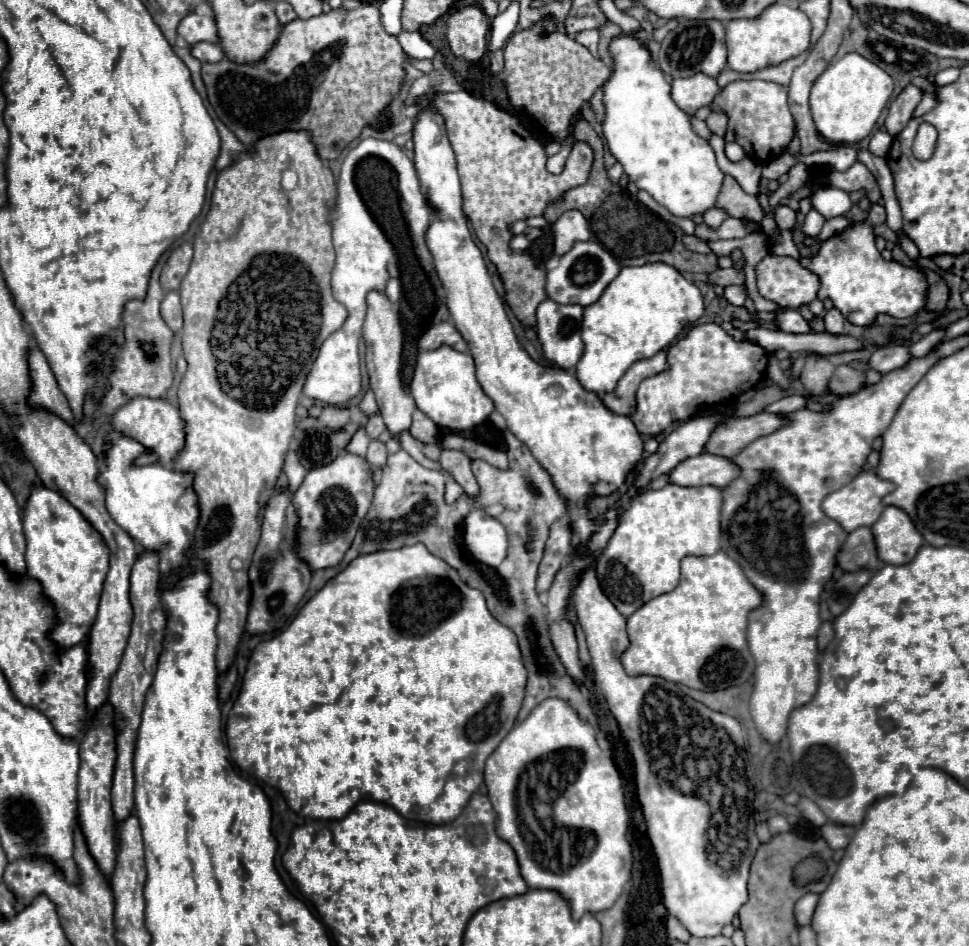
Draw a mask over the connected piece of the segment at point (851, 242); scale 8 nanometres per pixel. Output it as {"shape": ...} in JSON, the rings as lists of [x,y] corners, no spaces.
{"shape":[[[874,204],[870,214],[868,214],[866,224],[854,224],[852,228],[844,230],[842,234],[832,236],[830,240],[826,240],[820,246],[820,252],[814,258],[802,258],[800,260],[806,268],[810,268],[820,278],[818,298],[830,298],[834,302],[834,306],[854,326],[872,326],[878,314],[890,314],[894,318],[912,318],[926,306],[926,294],[928,294],[930,284],[926,282],[924,272],[918,270],[918,268],[902,266],[900,262],[894,260],[886,261],[880,256],[880,252],[878,252],[878,248],[874,244],[874,232],[870,232],[870,226],[872,224],[882,224],[882,222],[886,222],[886,210],[884,210],[884,206]]]}

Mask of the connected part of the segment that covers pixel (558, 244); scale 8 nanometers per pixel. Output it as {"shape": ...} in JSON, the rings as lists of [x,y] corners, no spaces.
{"shape":[[[568,210],[560,214],[558,220],[552,224],[552,232],[554,232],[554,252],[560,256],[566,254],[574,242],[590,238],[588,222],[584,220],[584,214],[580,210]]]}

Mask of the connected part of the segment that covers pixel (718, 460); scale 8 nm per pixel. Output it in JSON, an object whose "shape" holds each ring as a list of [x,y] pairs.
{"shape":[[[702,452],[694,458],[682,460],[672,472],[668,482],[676,486],[728,486],[740,474],[738,466],[732,464],[728,458],[712,456]]]}

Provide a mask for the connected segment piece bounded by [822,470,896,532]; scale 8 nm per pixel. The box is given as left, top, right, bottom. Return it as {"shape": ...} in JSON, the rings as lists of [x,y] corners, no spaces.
{"shape":[[[862,470],[850,484],[846,484],[844,488],[840,488],[840,490],[832,492],[830,496],[826,496],[826,500],[824,500],[824,504],[822,504],[822,510],[824,510],[832,520],[836,520],[846,532],[852,532],[852,530],[856,530],[856,528],[860,528],[860,526],[872,526],[872,524],[880,518],[880,514],[882,514],[882,510],[884,510],[882,498],[884,498],[886,494],[890,494],[894,488],[896,488],[896,486],[894,486],[892,482],[878,478],[876,472],[872,472],[872,470]]]}

